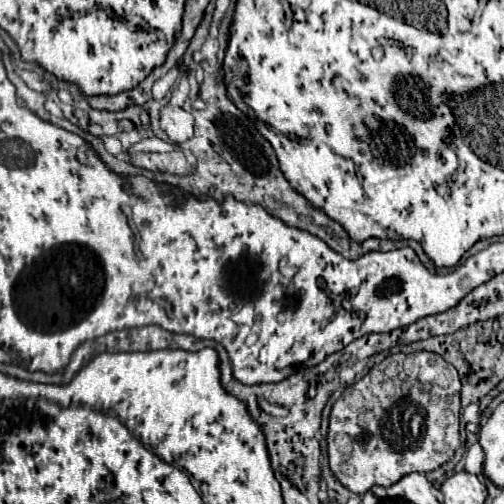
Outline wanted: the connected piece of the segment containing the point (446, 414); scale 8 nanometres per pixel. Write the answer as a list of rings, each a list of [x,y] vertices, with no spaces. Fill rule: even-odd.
[[[433,352],[389,354],[349,386],[329,414],[327,454],[335,478],[363,496],[373,486],[391,486],[411,472],[431,472],[461,446],[461,380],[453,364]]]

